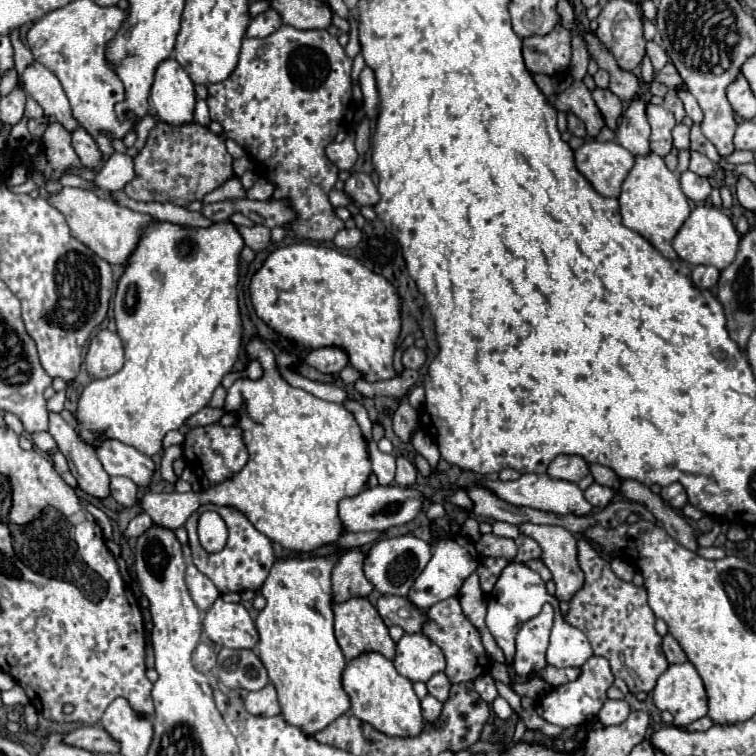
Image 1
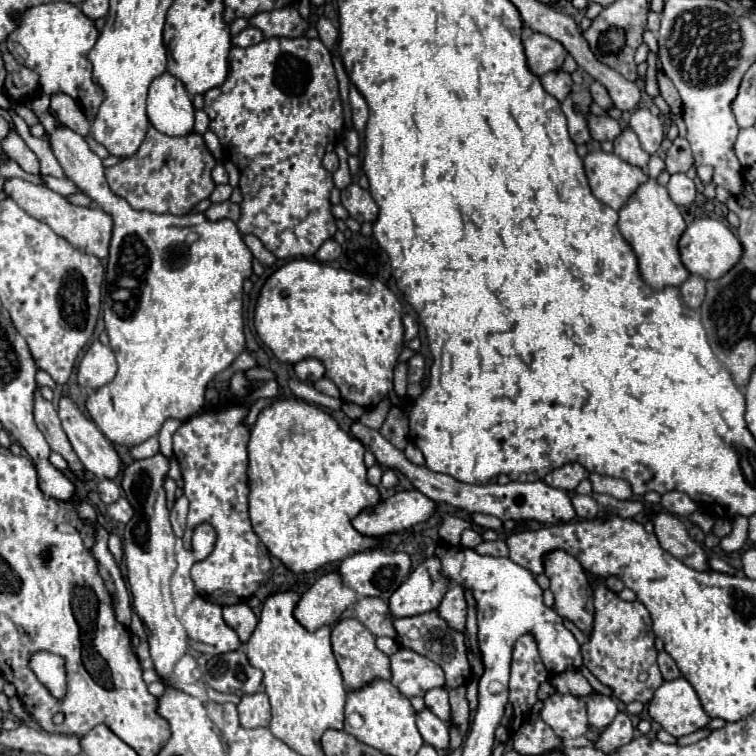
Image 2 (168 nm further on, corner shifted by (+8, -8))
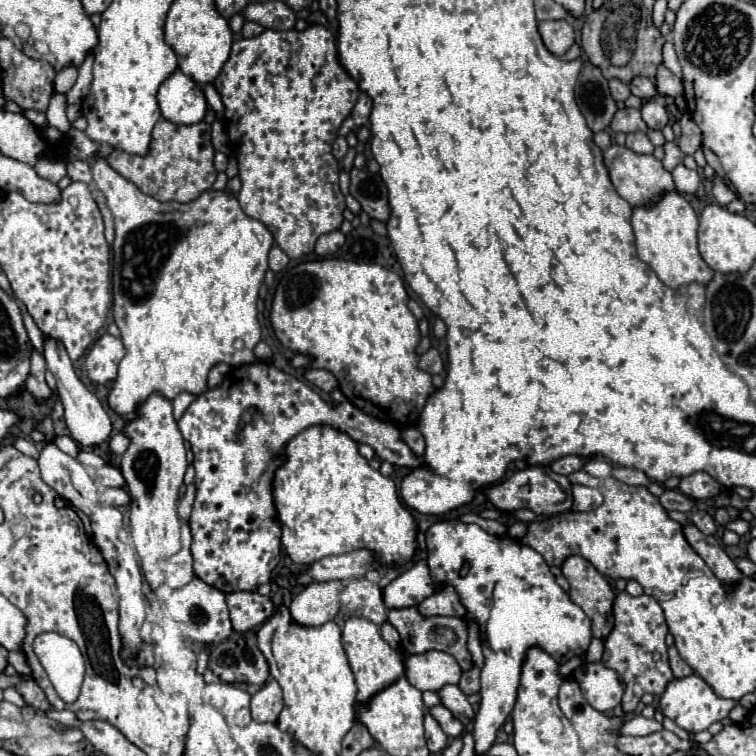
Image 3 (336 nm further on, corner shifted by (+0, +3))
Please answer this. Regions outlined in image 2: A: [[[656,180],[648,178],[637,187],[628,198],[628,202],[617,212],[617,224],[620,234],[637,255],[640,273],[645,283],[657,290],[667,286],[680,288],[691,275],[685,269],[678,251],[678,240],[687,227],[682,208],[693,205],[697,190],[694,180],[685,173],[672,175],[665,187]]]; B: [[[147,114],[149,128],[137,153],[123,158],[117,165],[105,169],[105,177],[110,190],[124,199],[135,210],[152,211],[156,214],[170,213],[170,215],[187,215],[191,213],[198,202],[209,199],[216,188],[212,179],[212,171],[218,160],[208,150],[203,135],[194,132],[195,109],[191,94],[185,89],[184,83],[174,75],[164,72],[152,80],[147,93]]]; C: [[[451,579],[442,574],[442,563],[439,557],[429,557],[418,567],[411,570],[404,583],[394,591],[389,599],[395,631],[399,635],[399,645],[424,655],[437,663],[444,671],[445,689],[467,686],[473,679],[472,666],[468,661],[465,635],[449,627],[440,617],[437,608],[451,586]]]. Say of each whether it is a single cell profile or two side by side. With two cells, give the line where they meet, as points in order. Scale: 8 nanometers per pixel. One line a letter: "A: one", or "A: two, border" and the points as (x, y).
A: two, border (665, 186), (669, 196), (682, 207)
B: two, border (150, 125), (169, 136), (186, 134), (192, 130)
C: two, border (436, 609), (414, 614), (393, 620)

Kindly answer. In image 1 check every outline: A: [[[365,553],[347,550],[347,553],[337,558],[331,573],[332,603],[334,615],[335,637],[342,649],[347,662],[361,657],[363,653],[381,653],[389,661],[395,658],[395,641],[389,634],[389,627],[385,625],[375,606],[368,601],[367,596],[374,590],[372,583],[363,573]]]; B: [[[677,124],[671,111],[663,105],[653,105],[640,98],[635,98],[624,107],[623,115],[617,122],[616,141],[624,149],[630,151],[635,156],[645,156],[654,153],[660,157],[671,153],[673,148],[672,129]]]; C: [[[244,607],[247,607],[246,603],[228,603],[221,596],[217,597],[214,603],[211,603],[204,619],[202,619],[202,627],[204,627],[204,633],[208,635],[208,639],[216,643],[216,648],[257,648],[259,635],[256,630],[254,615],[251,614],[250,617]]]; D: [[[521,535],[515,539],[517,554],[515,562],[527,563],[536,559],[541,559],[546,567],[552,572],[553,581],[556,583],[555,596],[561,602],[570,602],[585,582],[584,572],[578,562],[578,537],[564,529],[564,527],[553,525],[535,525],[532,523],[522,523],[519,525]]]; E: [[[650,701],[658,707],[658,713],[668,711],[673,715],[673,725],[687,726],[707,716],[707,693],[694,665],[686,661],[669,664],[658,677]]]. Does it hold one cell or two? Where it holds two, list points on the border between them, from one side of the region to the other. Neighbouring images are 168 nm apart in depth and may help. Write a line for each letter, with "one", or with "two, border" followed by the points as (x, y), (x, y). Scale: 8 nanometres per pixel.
A: two, border (366, 597), (353, 596), (348, 600), (333, 604)
B: two, border (647, 102), (645, 117), (650, 128), (648, 143), (651, 152)
C: one
D: two, border (521, 534), (529, 535), (537, 543), (541, 549), (541, 558)
E: one

